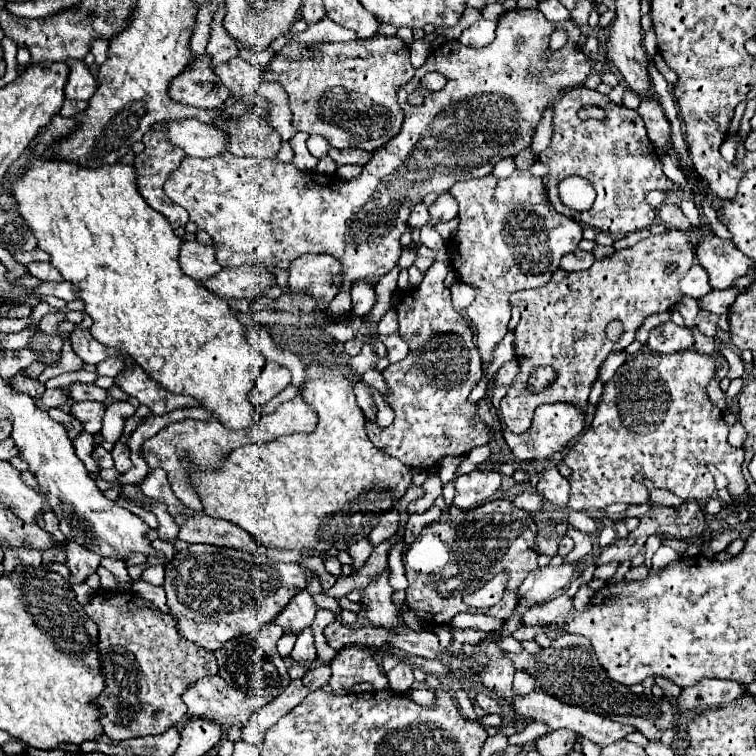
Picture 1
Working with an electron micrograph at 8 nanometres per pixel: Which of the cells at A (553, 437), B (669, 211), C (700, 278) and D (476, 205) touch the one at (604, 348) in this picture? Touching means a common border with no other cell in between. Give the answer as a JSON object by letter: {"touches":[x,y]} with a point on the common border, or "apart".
{"A":{"touches":[536,408]},"B":{"touches":[678,229]},"C":{"touches":[681,277]},"D":{"touches":[531,288]}}

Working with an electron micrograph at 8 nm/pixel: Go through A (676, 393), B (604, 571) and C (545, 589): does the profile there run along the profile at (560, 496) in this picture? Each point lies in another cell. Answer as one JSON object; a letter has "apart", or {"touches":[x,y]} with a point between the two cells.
{"A":{"touches":[568,492]},"B":"apart","C":"apart"}

